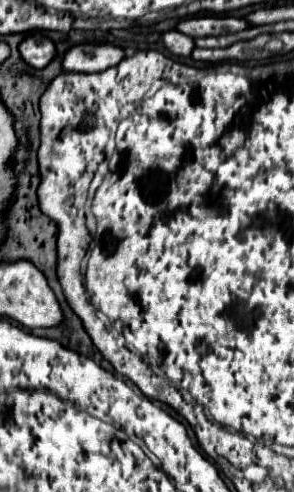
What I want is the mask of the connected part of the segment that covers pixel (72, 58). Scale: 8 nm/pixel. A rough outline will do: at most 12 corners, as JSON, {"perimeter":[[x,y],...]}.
{"perimeter":[[77,44],[63,58],[67,72],[103,72],[125,52],[113,44]]}

